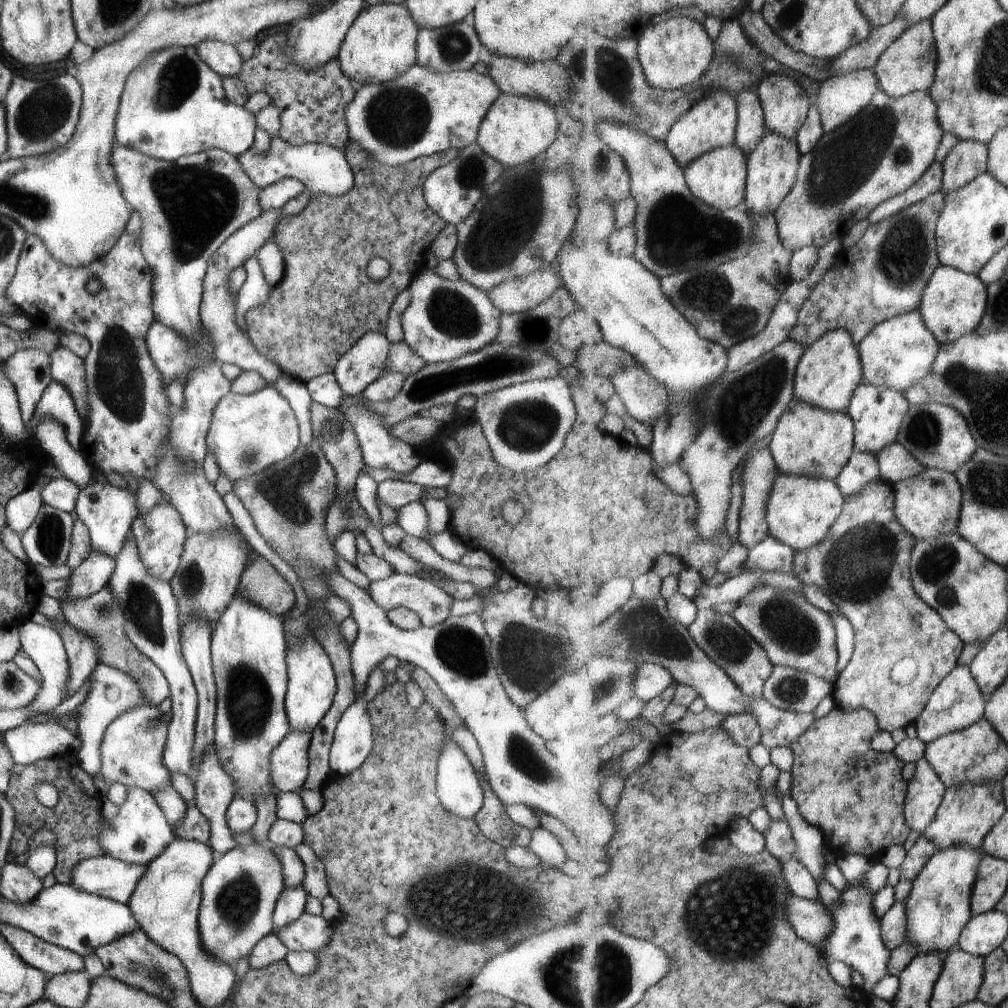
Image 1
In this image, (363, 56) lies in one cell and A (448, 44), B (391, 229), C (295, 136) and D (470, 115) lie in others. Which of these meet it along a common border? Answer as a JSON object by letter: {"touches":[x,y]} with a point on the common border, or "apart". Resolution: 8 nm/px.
{"A":{"touches":[415,45]},"B":"apart","C":{"touches":[343,74]},"D":{"touches":[385,81]}}

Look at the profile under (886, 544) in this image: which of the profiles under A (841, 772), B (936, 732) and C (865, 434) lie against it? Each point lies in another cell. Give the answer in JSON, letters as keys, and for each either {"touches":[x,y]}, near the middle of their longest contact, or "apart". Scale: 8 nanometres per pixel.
{"A":{"touches":[862,708]},"B":{"touches":[934,691]},"C":"apart"}

